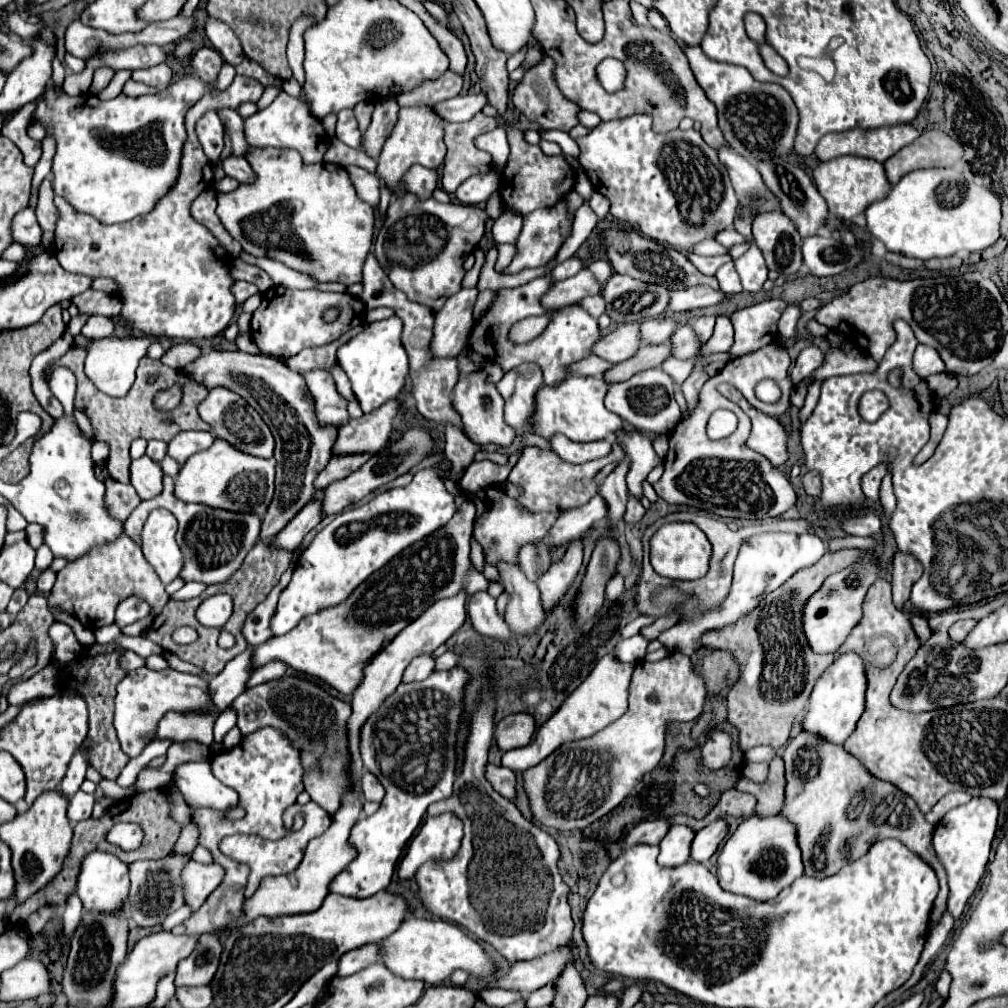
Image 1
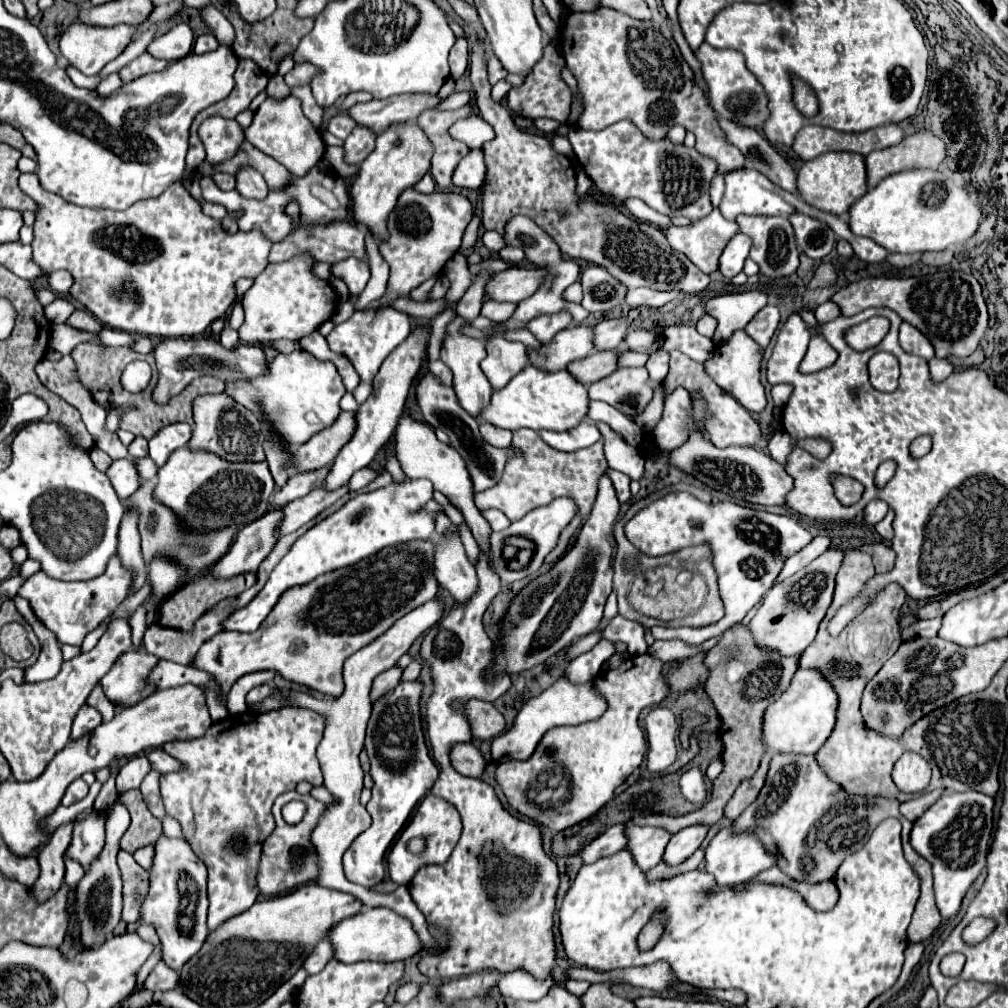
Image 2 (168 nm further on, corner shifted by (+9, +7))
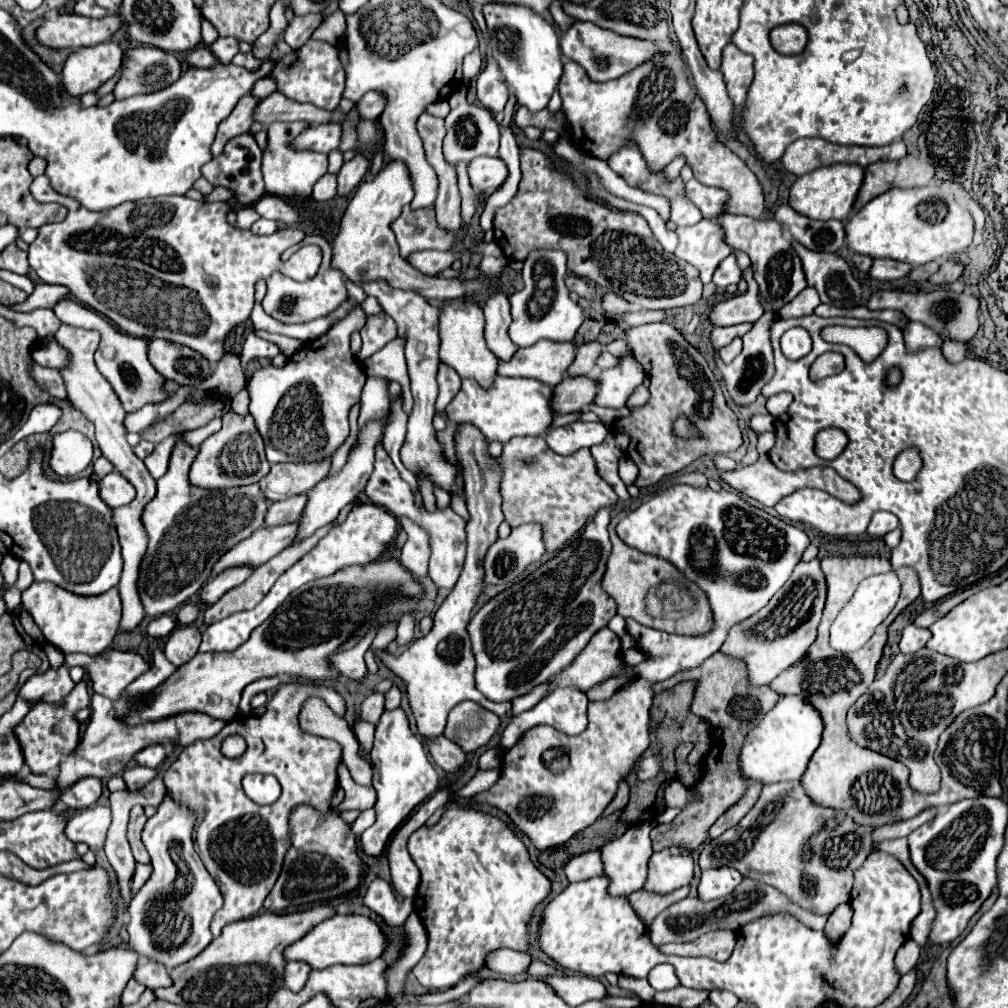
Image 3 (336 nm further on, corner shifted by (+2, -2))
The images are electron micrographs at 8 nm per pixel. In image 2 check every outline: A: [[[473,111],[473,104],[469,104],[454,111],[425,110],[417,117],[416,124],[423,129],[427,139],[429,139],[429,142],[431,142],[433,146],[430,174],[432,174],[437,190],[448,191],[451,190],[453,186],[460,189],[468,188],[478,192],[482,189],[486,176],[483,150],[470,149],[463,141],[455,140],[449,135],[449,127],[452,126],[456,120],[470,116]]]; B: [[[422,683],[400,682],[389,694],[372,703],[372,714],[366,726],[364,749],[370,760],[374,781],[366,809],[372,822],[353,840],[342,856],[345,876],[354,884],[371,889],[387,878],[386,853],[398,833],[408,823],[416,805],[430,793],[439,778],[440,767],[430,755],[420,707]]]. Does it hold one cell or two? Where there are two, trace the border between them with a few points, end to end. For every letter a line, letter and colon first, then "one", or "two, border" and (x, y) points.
A: two, border (470, 149), (458, 162), (452, 174), (451, 183), (453, 185)
B: one

